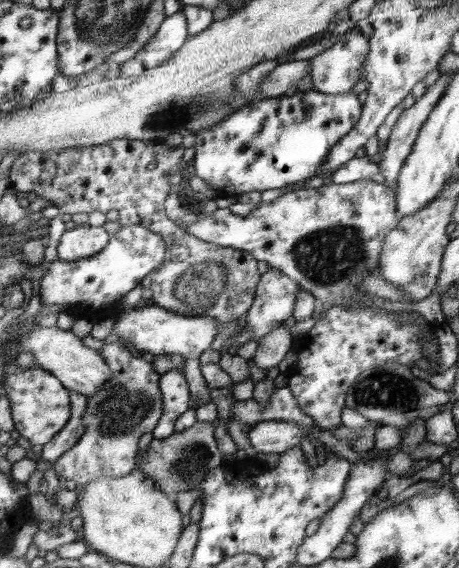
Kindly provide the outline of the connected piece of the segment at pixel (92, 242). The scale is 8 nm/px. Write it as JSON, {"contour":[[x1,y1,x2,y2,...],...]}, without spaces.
{"contour":[[76,225,66,230,57,246,57,256,66,261,78,261,96,256,108,244,108,233,102,226]]}

